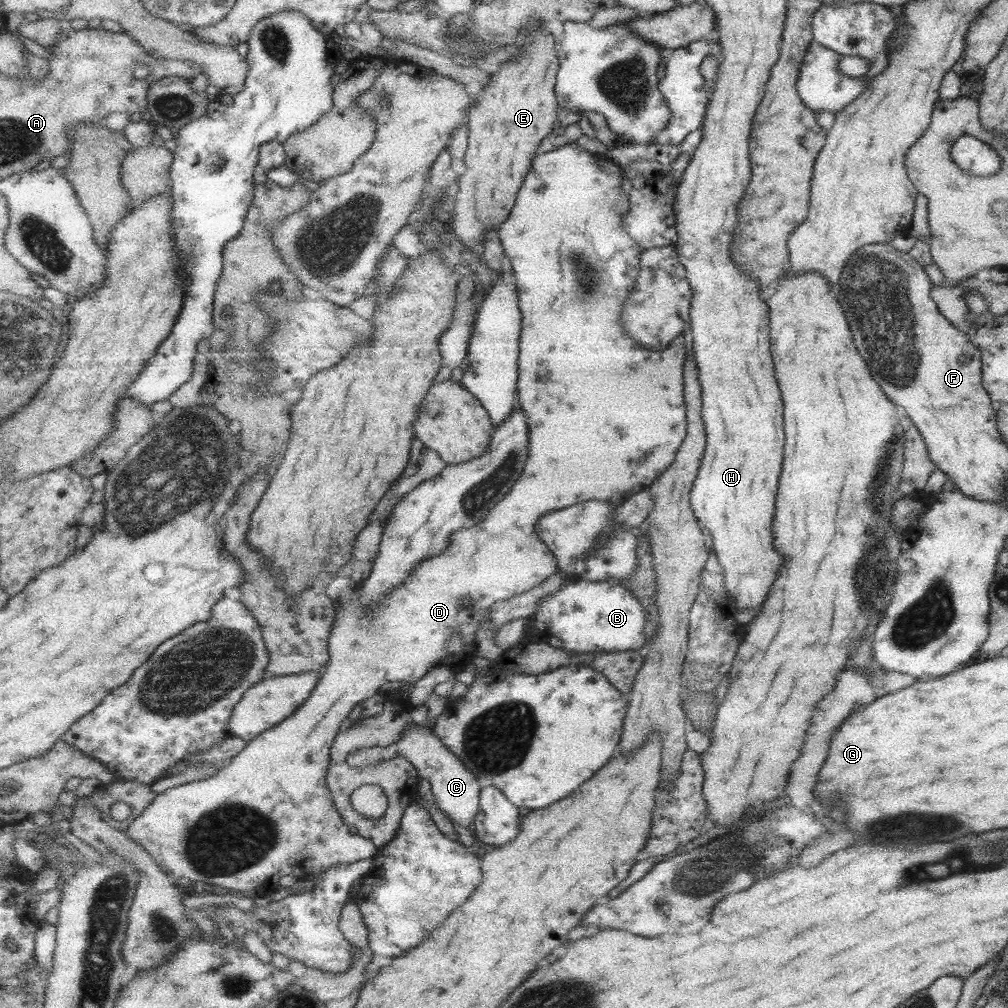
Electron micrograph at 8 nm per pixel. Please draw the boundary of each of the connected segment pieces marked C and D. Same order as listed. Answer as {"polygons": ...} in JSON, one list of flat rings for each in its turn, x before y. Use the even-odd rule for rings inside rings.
{"polygons":[[[413,723,405,729,402,737,388,747,368,747,356,750,348,762,355,768,368,767,381,761,391,761,397,756,404,756,418,768,420,778,426,778,431,784,431,792,438,806,461,826,471,826,480,811,482,787,479,780,463,761,448,749,448,746,434,733,434,729]],[[569,142,557,149,541,153,531,160,531,170,525,176,525,182,517,194,515,206,511,208,511,214,507,216,504,222,499,225,499,240,505,256,507,256,512,273,515,276,515,286,518,286,519,306,523,315,522,335,520,338,520,357,519,357,519,378,518,378,518,408,523,410,527,416,531,416,531,458,527,457,525,469,523,469,522,478,515,483,506,496,494,508,489,511,489,516,483,524,477,524,477,532,481,536,487,536,481,542,473,540,469,542,469,532,471,530,461,530,453,533,451,538,451,548,447,548,447,554,440,552,435,556,430,556,424,560,406,582,396,586,394,590,388,592,376,608,372,606,362,606,360,596,341,605,338,604,336,621,330,636,330,659,323,668,323,674,319,678,318,686,315,687,314,694,306,700,306,703,285,719,280,725,271,728,266,733,256,736,248,741,243,752,235,758,229,760,226,764,211,777,189,784,174,786,160,792,155,800,145,809,145,812,135,819,135,822,128,826,126,832,136,840,143,848,147,849,149,854,159,858,168,873,177,878,185,877,191,881,204,882,208,885,215,885,228,889,230,892,238,892,244,896,253,899,259,896,270,895,279,890,279,880,283,876,295,876,301,880,307,881,307,876,314,876,317,871,326,871,336,864,351,864,360,860,369,860,374,858,378,852,378,847,367,837,361,837,358,834,351,834,349,827,344,823,341,813,335,806,332,792,328,787,327,775,331,764,331,749,336,736,346,725,346,718,352,711,357,710,357,704,371,698,373,694,379,694,379,688,385,682,416,682,423,679,438,662,442,662,450,654,448,642,454,634,460,634,463,642,467,645,473,645,475,634,482,626,488,629,492,626,491,607,500,600,507,600,518,594,527,592,541,582,547,580,559,571,558,560,551,552,551,549,541,540,537,533,538,520,550,512,555,512,587,500,602,500,611,502,615,505,627,502,635,492,641,492,643,489,651,486,667,469,669,469,678,456,679,447,684,443,687,437,688,421,686,398,684,397,684,371,686,370,685,340,679,338,670,344,665,350,651,350,645,348,640,342,635,342,633,338,623,334,621,326,621,312,623,312,623,302,635,288,639,273,641,272,641,256,643,246,639,244,626,229,625,212,621,206,621,182,626,177,625,168,614,165,607,156,591,154,576,142],[465,599,471,599,470,606,464,606,462,602]]]}

